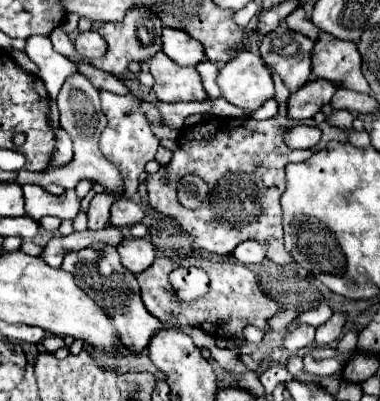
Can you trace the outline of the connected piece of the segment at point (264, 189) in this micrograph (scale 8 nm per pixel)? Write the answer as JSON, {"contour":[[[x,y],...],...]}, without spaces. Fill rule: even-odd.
{"contour":[[[286,110],[264,122],[256,120],[234,120],[234,118],[210,118],[196,126],[184,128],[180,138],[180,148],[174,152],[170,164],[162,166],[156,174],[146,178],[148,200],[162,212],[178,220],[178,224],[194,238],[194,242],[216,254],[230,254],[244,240],[260,240],[266,244],[268,260],[274,264],[290,264],[292,256],[284,248],[284,230],[282,230],[282,206],[280,196],[286,190],[284,166],[288,162],[304,162],[314,152],[322,150],[330,140],[348,142],[348,134],[342,128],[336,128],[328,122],[318,124],[322,138],[316,146],[308,150],[292,150],[284,142],[284,134],[290,128]],[[184,174],[198,174],[208,184],[214,186],[212,202],[216,208],[198,208],[186,210],[176,200],[176,180]]]}

